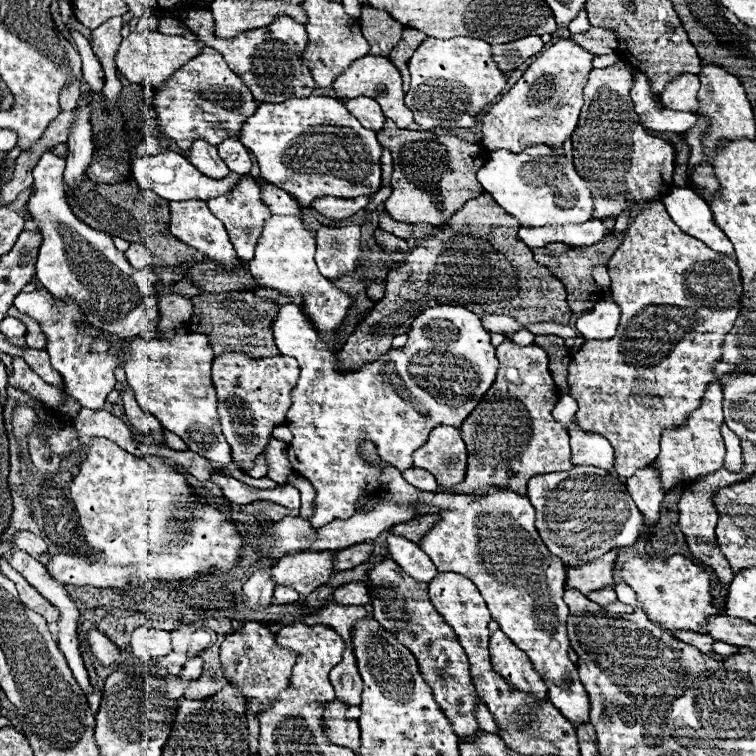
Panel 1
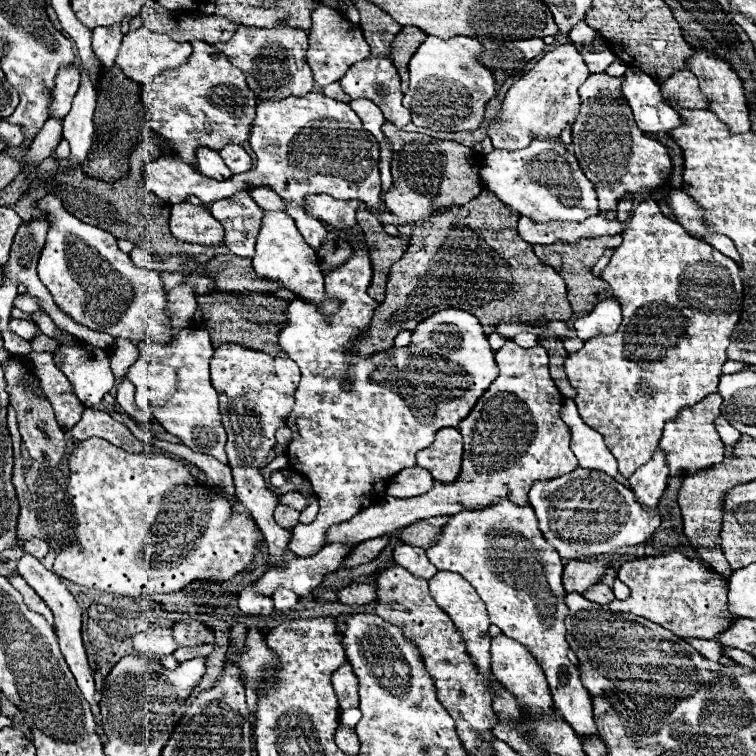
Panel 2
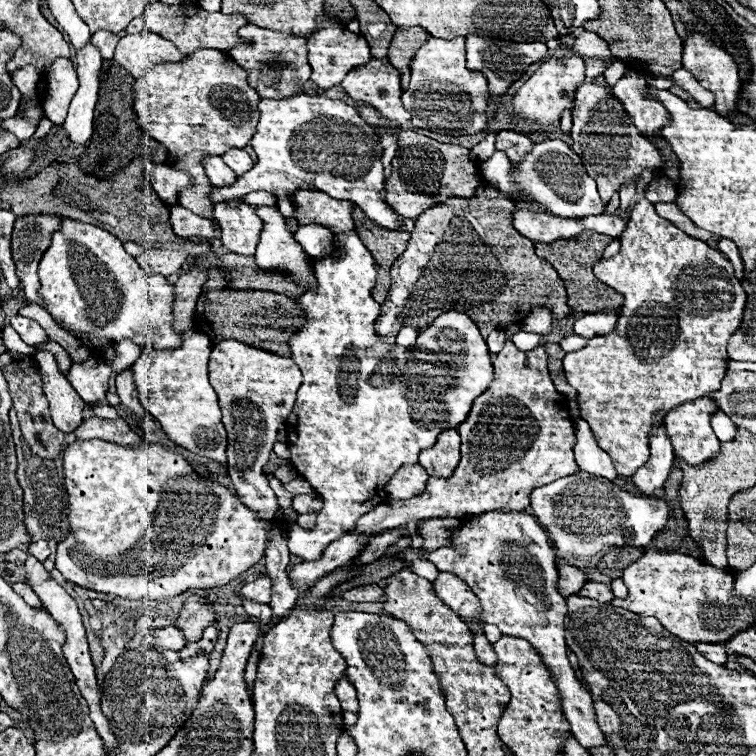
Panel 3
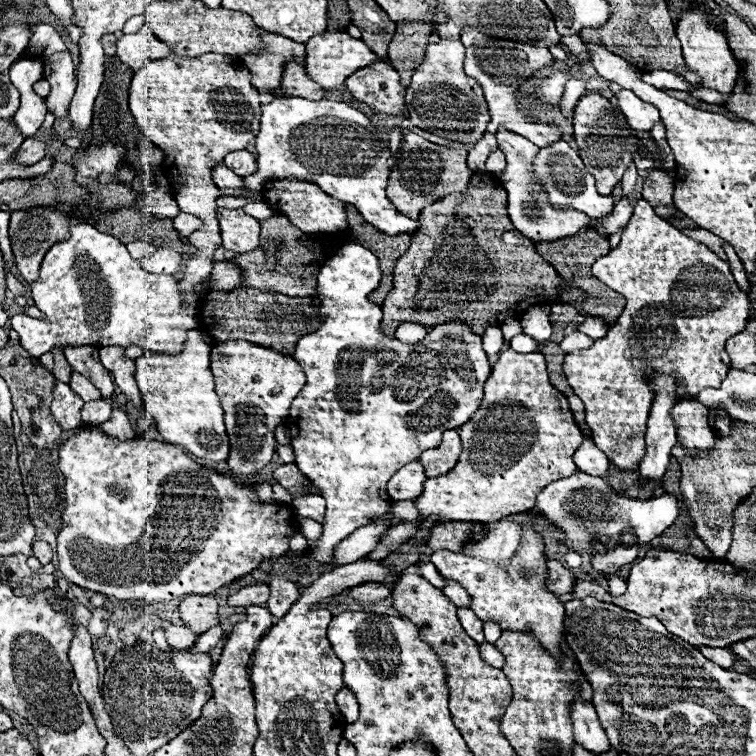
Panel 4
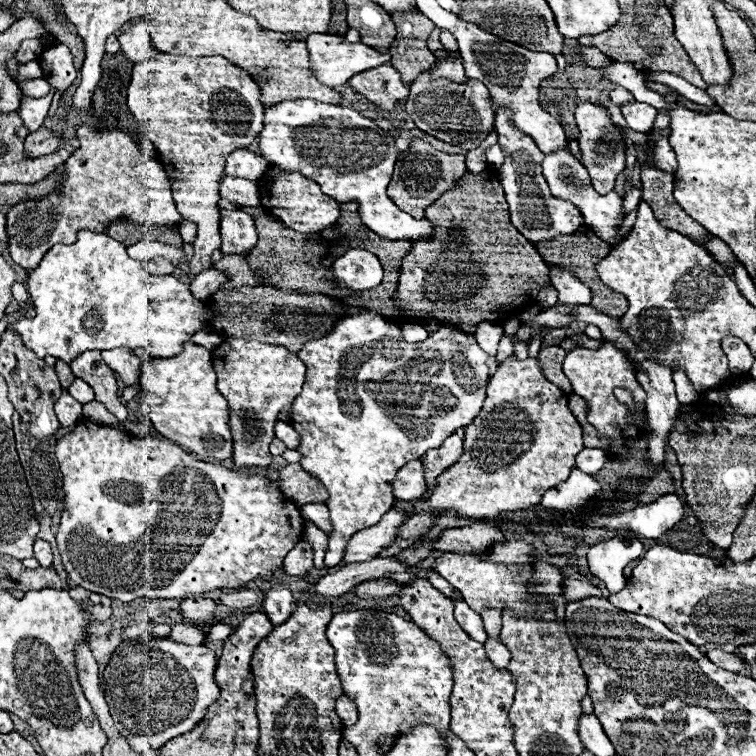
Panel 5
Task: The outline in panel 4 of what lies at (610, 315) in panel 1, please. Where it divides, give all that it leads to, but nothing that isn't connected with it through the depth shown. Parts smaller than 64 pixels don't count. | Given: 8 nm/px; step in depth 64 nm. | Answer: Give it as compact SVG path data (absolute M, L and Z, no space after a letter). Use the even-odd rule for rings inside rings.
M586 318L584 324L578 326L580 332L584 332L586 336L598 340L600 336L604 336L608 332L608 326L606 324L600 324L600 318Z

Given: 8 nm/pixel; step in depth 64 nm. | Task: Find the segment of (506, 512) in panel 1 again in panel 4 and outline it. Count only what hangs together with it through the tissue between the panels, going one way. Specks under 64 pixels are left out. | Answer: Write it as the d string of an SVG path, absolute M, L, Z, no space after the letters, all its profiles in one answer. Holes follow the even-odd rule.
M498 520L492 524L486 524L488 534L478 540L470 542L462 552L450 552L450 550L438 550L430 556L430 562L436 566L436 570L448 578L458 582L470 596L470 608L476 612L480 620L498 620L502 630L530 630L540 642L544 642L544 648L548 652L558 654L560 652L560 640L562 640L562 622L564 622L564 604L546 590L546 556L542 552L544 544L542 538L532 530L532 526L520 526L514 522ZM578 696L572 708L572 722L574 722L574 738L580 746L588 748L594 754L604 754L610 750L610 742L606 738L604 728L598 722L596 710L592 704L584 704Z

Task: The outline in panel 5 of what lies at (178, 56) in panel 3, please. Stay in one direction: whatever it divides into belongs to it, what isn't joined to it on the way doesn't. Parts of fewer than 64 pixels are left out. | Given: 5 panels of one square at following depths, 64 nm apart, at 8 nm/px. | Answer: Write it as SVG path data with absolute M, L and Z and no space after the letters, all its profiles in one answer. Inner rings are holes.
M140 20L134 28L122 32L118 36L118 42L120 42L120 50L126 54L126 58L134 64L138 64L140 60L144 58L150 58L150 56L156 56L160 54L160 50L154 48L150 36L148 36L148 30L146 30L146 22Z

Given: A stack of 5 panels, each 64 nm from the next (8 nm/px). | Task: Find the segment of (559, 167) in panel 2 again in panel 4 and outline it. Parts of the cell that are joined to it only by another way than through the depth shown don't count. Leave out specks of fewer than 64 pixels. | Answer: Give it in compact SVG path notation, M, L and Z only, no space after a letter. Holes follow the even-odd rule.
M560 140L548 148L540 148L536 160L534 160L534 172L536 178L544 184L548 198L552 206L572 206L580 212L584 212L592 220L600 220L604 216L610 216L614 212L614 198L612 196L600 196L594 186L594 178L582 164L580 156L568 146L568 142ZM494 150L486 160L486 172L492 172L492 176L500 178L504 172L504 166L506 166L506 160L504 160L504 154L500 150Z

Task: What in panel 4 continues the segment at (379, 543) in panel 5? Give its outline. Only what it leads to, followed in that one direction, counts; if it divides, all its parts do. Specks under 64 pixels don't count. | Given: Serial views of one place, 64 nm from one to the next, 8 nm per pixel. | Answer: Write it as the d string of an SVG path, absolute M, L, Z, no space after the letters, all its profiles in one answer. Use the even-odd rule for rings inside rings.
M380 520L378 524L368 524L368 526L354 530L334 550L334 562L332 564L342 566L342 564L356 562L356 560L364 560L368 556L368 552L376 550L378 540L384 536L384 532L388 532L388 528L390 528L390 522Z

